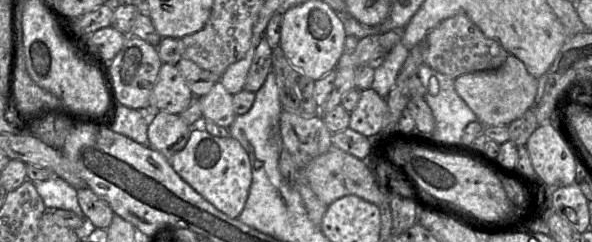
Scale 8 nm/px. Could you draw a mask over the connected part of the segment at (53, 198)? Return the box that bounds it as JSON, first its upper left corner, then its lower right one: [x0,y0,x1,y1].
[32,176,84,217]

